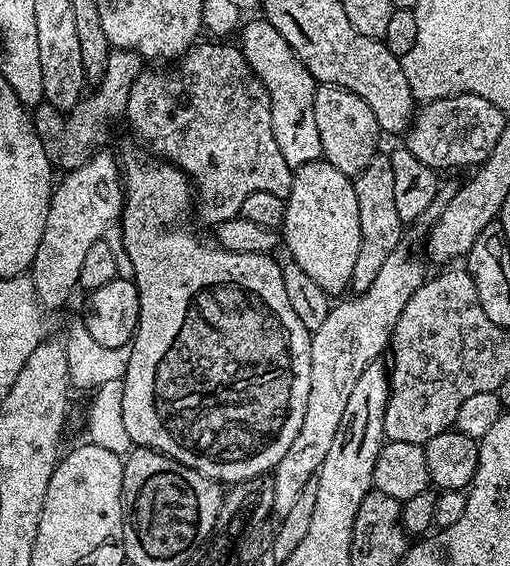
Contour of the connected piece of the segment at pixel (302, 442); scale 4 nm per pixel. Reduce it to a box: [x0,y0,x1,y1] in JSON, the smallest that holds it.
[271,244,429,516]

